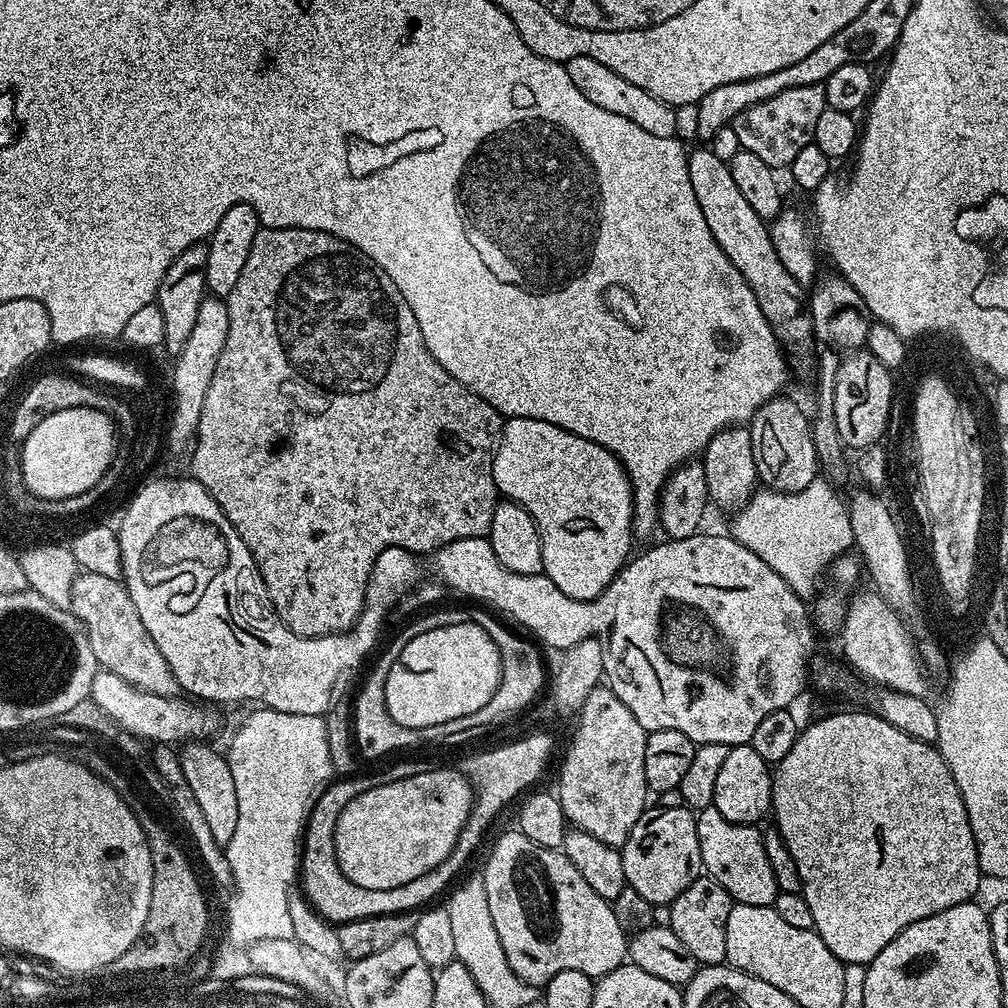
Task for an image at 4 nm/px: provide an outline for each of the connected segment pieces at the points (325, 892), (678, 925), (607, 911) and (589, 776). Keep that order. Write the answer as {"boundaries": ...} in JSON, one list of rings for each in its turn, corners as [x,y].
{"boundaries":[[[[305,827],[302,833],[302,884],[304,880],[302,895],[323,920],[336,926],[367,916],[412,912],[423,909],[429,902],[435,901],[432,899],[440,891],[443,893],[461,875],[463,864],[468,864],[473,856],[471,852],[456,852],[456,856],[452,856],[452,864],[444,864],[440,872],[432,872],[432,876],[424,876],[424,880],[416,880],[416,884],[408,884],[408,888],[400,888],[400,892],[348,892],[348,900],[344,900],[344,884],[340,884],[340,872],[336,872],[336,864],[332,864],[332,856],[324,856],[324,848],[320,848],[320,840],[312,840],[312,831]]],[[[707,874],[690,882],[678,898],[671,902],[670,922],[674,934],[686,945],[686,950],[694,954],[697,965],[723,964],[726,961],[726,918],[734,901],[730,893],[719,882]]],[[[518,830],[504,832],[497,838],[482,875],[486,882],[486,899],[490,901],[490,919],[494,922],[494,930],[498,930],[506,962],[520,980],[533,986],[543,986],[554,978],[554,974],[562,974],[562,970],[582,970],[582,974],[599,978],[625,963],[629,937],[622,926],[618,926],[611,903],[603,900],[586,883],[586,878],[574,870],[563,851],[538,846]]],[[[607,686],[588,695],[574,724],[572,741],[560,764],[562,810],[573,829],[594,834],[598,842],[621,849],[650,799],[644,769],[648,733]]]]}

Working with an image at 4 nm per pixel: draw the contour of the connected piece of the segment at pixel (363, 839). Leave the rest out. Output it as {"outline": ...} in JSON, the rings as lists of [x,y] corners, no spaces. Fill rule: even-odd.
{"outline":[[[432,768],[429,772],[416,772],[413,776],[402,777],[401,780],[384,780],[377,792],[368,792],[368,797],[354,801],[353,809],[347,809],[342,813],[338,855],[340,855],[344,863],[344,872],[348,872],[355,877],[360,877],[361,885],[368,888],[398,886],[398,881],[400,880],[414,879],[415,871],[422,866],[426,866],[427,861],[436,860],[439,856],[447,853],[447,848],[450,847],[450,841],[454,838],[456,831],[464,828],[468,815],[471,813],[473,803],[474,787],[464,772],[460,770],[455,772],[452,768]]]}

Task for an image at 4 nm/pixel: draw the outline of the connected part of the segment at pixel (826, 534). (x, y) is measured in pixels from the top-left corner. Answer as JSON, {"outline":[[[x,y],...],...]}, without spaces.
{"outline":[[[817,478],[806,486],[806,490],[798,492],[773,492],[771,490],[756,490],[747,504],[731,518],[732,529],[730,535],[737,540],[746,550],[754,550],[774,574],[778,574],[802,598],[813,595],[812,587],[816,579],[829,571],[832,565],[844,553],[847,553],[854,544],[854,530],[850,526],[850,518],[845,501],[840,501],[840,496],[832,488],[833,485],[827,479]]]}

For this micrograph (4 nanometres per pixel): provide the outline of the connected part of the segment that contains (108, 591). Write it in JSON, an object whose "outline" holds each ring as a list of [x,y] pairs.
{"outline":[[[83,571],[71,588],[70,610],[84,624],[99,667],[118,674],[140,691],[154,693],[158,697],[181,695],[182,689],[177,678],[147,633],[146,626],[142,625],[142,618],[120,580]]]}

